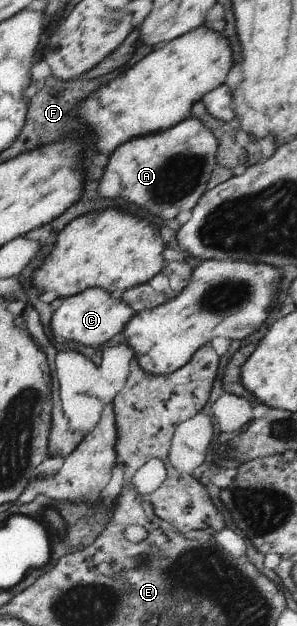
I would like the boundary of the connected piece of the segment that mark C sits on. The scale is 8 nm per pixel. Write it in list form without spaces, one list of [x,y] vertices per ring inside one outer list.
[[[91,288],[63,302],[63,306],[53,314],[51,326],[53,326],[53,334],[57,338],[63,338],[65,344],[77,342],[85,346],[99,347],[109,342],[113,336],[125,332],[127,324],[136,314],[137,312],[121,296],[113,296],[103,288]]]

